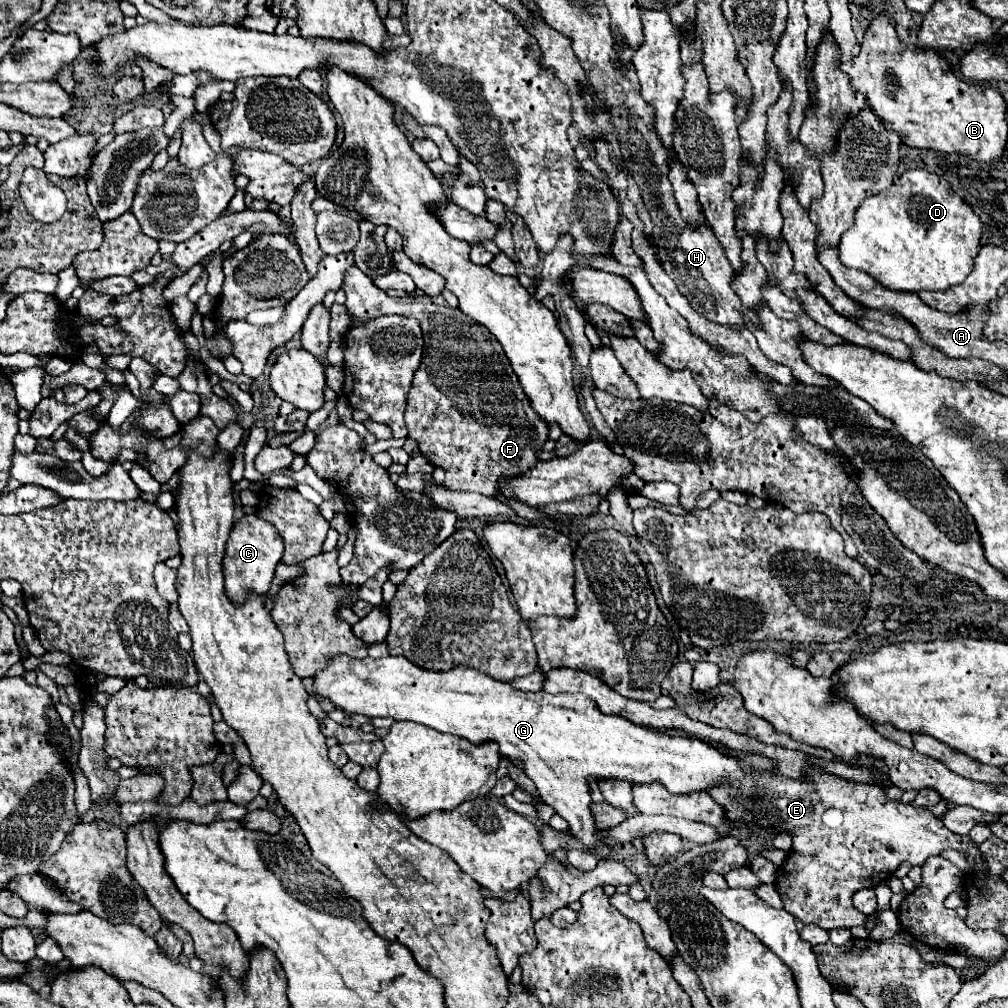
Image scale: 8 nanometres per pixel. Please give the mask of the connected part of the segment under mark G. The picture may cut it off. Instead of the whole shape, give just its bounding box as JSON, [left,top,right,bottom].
[314,656,746,858]

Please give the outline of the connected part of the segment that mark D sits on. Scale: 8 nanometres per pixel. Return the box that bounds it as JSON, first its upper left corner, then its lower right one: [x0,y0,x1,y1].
[838,170,980,292]

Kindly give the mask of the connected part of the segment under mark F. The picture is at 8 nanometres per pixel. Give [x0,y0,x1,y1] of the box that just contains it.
[342,266,548,496]

